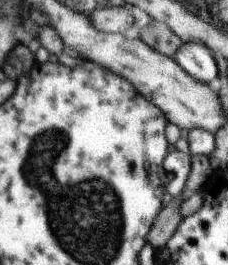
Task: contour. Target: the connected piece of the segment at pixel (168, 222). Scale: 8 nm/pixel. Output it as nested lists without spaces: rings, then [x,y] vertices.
[[[172,198],[170,203],[162,207],[162,211],[158,213],[158,217],[154,219],[150,231],[148,231],[148,237],[146,241],[154,249],[164,248],[168,239],[172,237],[174,231],[178,227],[178,223],[181,221],[181,217],[178,213],[182,199]]]

